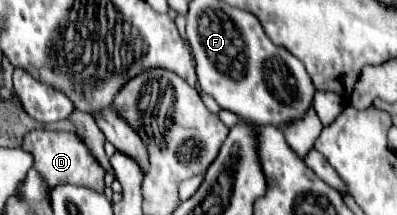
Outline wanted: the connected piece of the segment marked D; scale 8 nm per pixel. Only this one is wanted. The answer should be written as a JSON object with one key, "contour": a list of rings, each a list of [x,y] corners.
{"contour":[[[34,129],[24,137],[22,149],[34,155],[34,167],[36,171],[40,171],[42,179],[48,183],[50,189],[60,183],[70,183],[104,193],[104,169],[98,165],[98,161],[90,155],[90,151],[80,143],[80,139],[74,133]]]}

